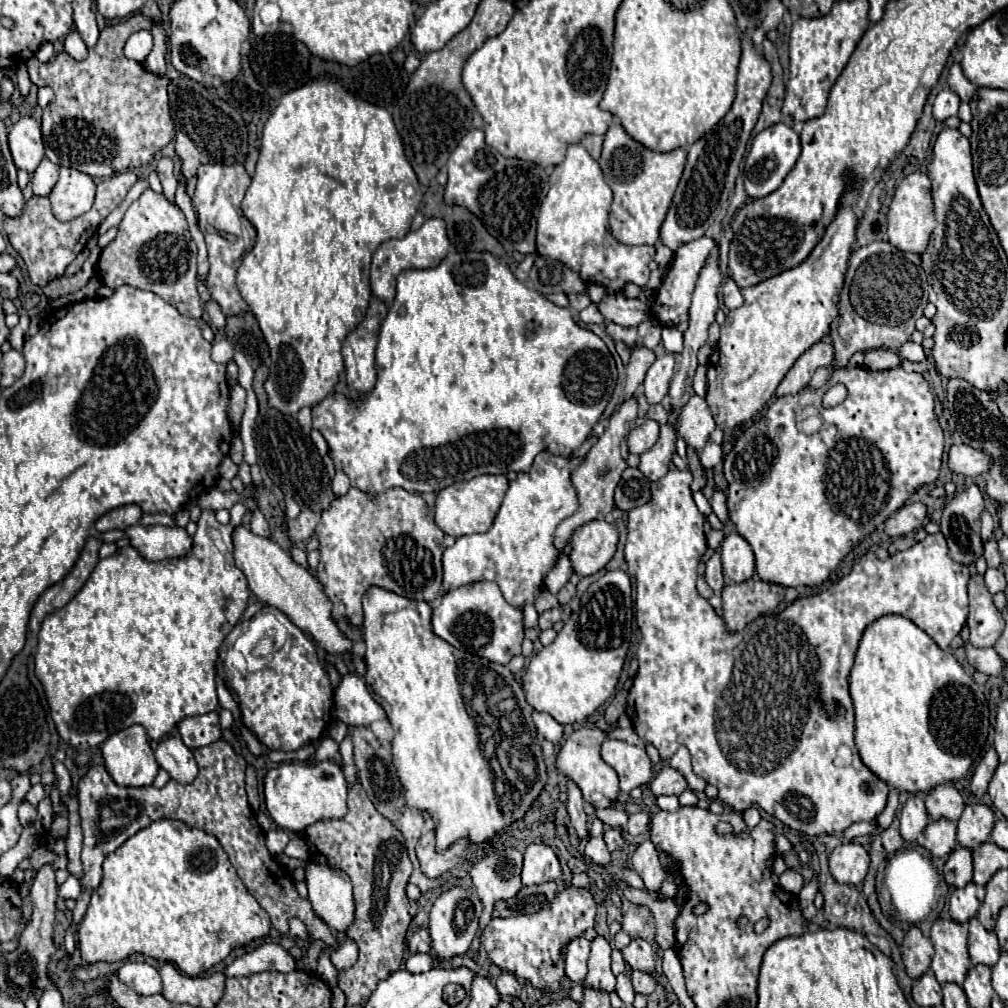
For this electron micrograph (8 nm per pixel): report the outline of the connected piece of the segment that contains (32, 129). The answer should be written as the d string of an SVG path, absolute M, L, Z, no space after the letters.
M22 116L8 134L14 164L32 174L44 158L40 124L32 116Z

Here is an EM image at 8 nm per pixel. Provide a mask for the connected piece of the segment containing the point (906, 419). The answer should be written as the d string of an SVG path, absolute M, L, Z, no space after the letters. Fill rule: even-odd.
M902 366L882 372L840 368L818 390L806 386L794 396L776 398L762 418L740 430L730 454L724 458L730 520L752 546L760 580L784 588L816 588L828 580L854 546L900 510L920 486L938 478L942 452L944 434L934 412L934 396L922 374L906 372ZM838 382L848 390L846 400L834 408L822 408L824 392ZM806 408L816 408L822 424Z

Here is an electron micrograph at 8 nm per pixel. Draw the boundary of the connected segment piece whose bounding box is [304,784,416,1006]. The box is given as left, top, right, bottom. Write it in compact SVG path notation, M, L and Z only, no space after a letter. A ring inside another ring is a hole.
M356 784L348 792L348 814L342 820L316 822L306 828L310 860L344 870L354 886L356 922L348 928L348 936L360 948L358 962L338 974L338 986L346 994L346 1006L368 1002L378 982L402 968L404 936L416 914L416 902L408 900L406 884L412 874L412 862L404 846L402 834L374 808L364 788Z

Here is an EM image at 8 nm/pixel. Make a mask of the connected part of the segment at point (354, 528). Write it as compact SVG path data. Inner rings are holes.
M350 488L348 494L338 496L328 510L322 512L316 526L316 536L320 542L320 564L318 580L332 602L332 618L338 622L346 618L352 626L362 628L362 596L368 586L380 586L392 590L394 594L408 596L414 602L434 602L442 590L442 552L444 552L444 532L434 524L434 510L428 508L420 494L406 492L402 488L392 488L378 500L370 500L364 492Z

